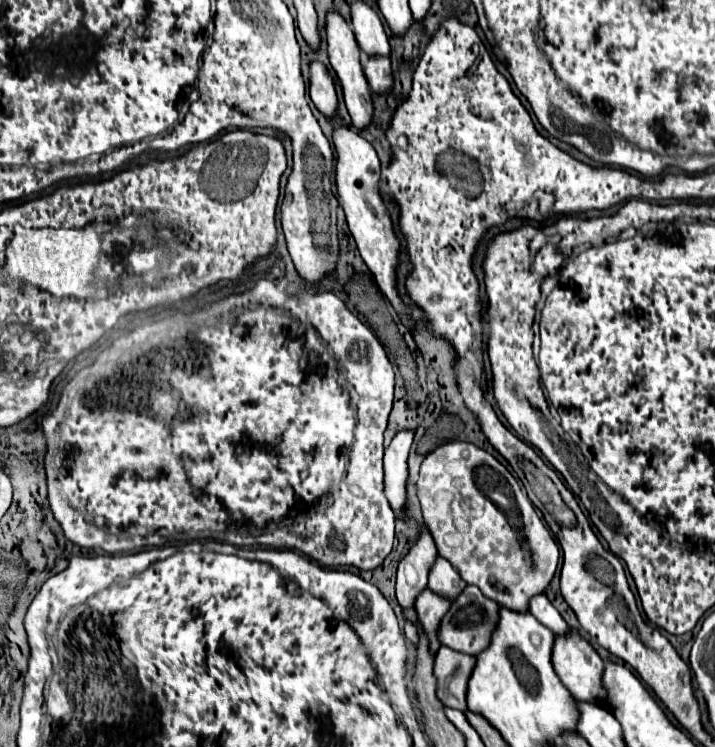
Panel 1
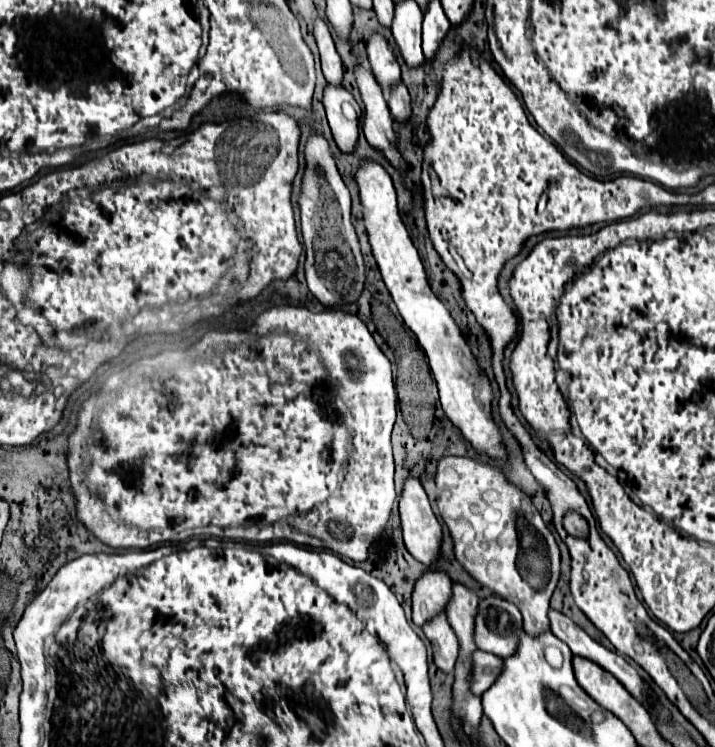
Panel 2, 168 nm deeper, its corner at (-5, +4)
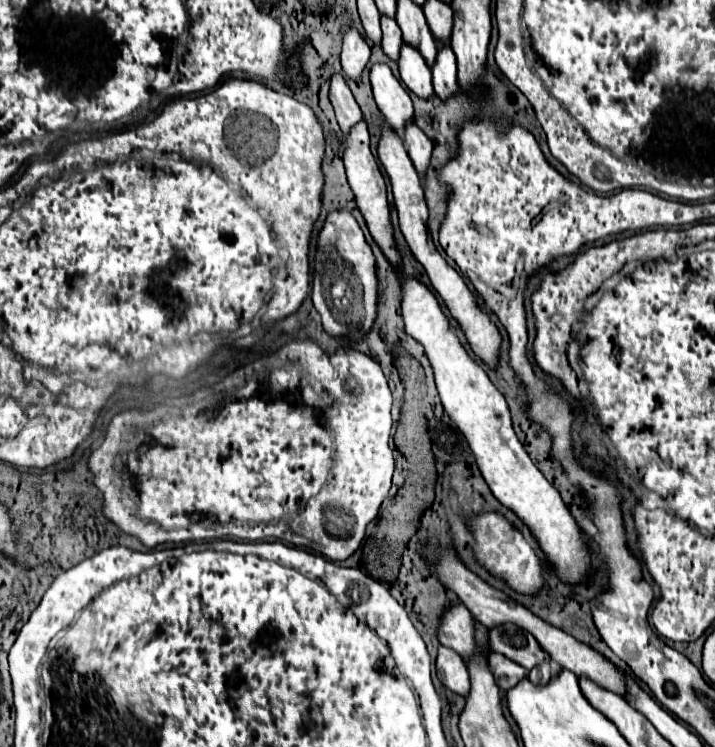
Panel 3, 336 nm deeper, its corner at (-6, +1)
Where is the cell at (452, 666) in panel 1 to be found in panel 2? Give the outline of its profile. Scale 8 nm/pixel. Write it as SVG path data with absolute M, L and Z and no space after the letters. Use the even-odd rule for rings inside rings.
M475 650L471 656L471 670L469 670L469 690L475 696L481 696L501 672L501 658L491 656L489 652Z

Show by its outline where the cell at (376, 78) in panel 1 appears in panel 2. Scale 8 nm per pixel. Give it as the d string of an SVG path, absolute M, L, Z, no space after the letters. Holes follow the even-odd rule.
M397 82L393 88L387 88L385 98L387 98L391 114L397 120L407 120L411 116L411 100L403 82Z

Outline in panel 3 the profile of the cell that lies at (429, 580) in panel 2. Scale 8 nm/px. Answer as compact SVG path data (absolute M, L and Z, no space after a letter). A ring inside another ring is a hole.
M462 603L450 607L444 613L440 621L438 639L444 647L456 651L464 659L464 663L468 663L470 657L476 653L478 641L474 641L474 617Z

